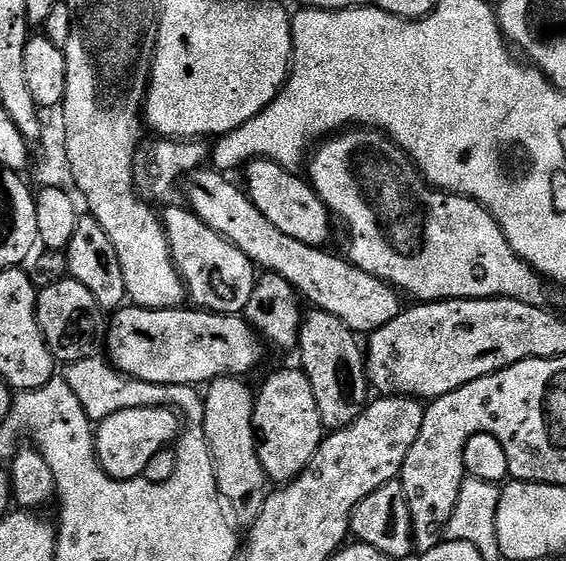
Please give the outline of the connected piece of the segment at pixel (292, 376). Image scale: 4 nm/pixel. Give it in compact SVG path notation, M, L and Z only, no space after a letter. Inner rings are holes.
M302 369L275 370L263 382L263 387L258 387L255 396L255 411L253 424L259 444L259 459L261 468L266 472L268 479L275 484L291 482L313 460L317 448L323 443L325 427L321 420L321 412L317 412L317 399L313 397L313 384L309 384L309 376L305 376Z

